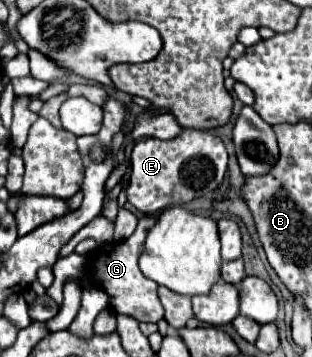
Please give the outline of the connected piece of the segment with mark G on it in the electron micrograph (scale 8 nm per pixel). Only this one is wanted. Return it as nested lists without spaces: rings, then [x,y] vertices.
[[[143,216],[137,224],[137,230],[131,234],[131,238],[123,242],[113,242],[111,248],[109,244],[99,246],[87,256],[87,272],[93,278],[93,282],[99,284],[103,292],[109,296],[111,310],[115,314],[131,316],[137,322],[159,322],[163,318],[163,306],[159,304],[159,298],[157,298],[157,284],[145,278],[137,264],[139,252],[143,250],[143,240],[147,232],[153,228],[153,224],[155,224],[155,218]]]

